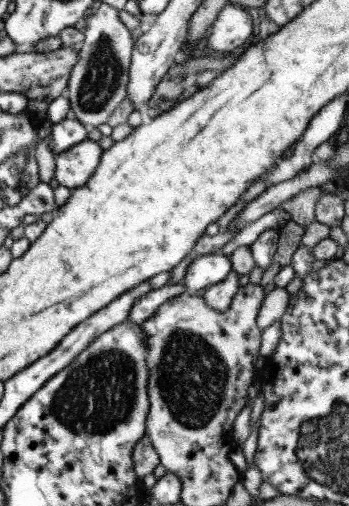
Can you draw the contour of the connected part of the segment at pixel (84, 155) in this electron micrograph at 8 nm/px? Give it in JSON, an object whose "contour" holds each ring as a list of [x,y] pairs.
{"contour":[[[87,139],[74,144],[55,157],[53,178],[70,190],[84,185],[95,172],[102,153],[98,142]]]}

